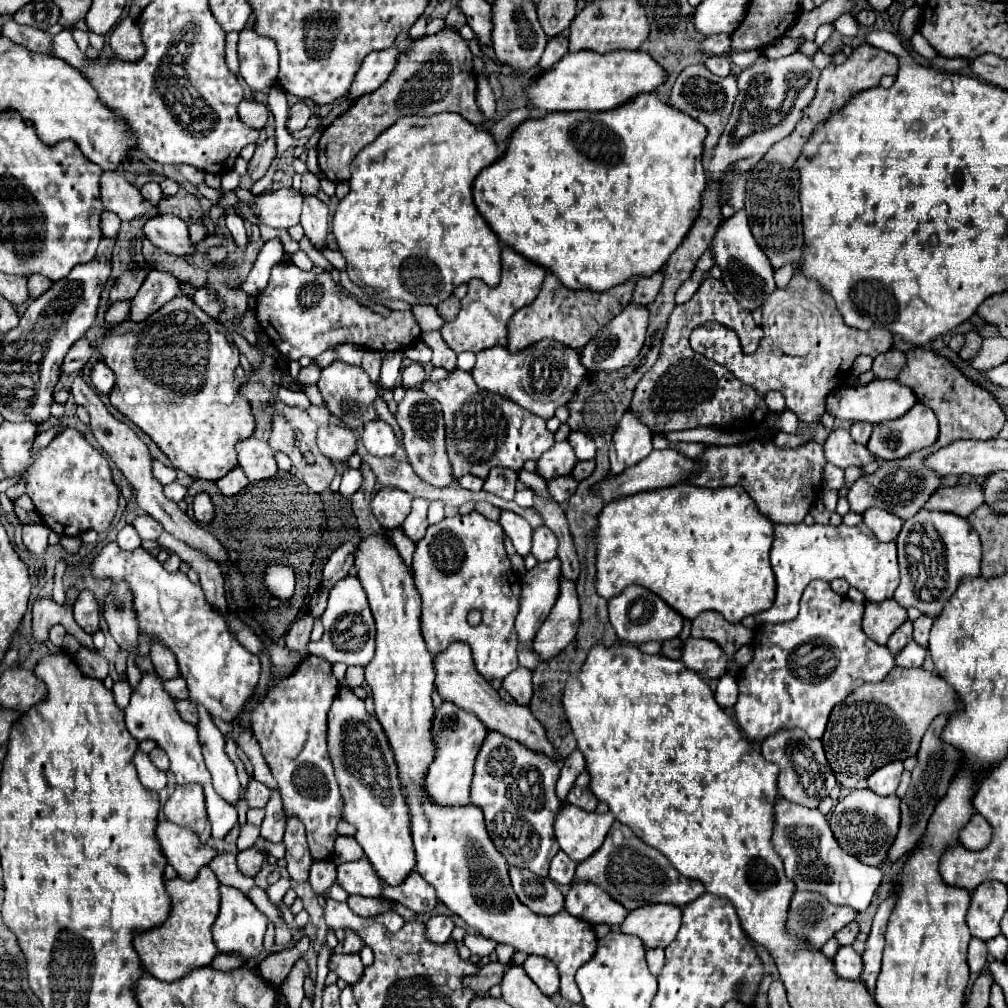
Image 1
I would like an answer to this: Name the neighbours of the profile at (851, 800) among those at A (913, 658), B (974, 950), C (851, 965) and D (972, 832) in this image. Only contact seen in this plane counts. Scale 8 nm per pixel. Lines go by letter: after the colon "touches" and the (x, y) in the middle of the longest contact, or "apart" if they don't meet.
A: apart
B: apart
C: apart
D: apart

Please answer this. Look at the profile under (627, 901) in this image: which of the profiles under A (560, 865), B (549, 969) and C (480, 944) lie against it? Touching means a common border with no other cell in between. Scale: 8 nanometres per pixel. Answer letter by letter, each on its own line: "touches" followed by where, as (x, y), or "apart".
A: touches (573, 874)
B: apart
C: apart

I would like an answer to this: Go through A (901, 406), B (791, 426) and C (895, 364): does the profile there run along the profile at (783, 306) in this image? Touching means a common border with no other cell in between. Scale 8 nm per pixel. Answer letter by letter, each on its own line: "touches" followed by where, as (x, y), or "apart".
A: touches (830, 393)
B: touches (796, 415)
C: touches (883, 352)

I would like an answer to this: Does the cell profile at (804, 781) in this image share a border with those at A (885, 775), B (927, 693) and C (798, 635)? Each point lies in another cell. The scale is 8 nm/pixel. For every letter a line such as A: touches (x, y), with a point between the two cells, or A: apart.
A: apart
B: touches (827, 760)
C: touches (792, 729)

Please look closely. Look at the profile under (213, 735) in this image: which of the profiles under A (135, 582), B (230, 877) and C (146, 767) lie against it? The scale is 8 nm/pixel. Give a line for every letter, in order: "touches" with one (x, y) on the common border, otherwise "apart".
A: touches (210, 714)
B: apart
C: apart

